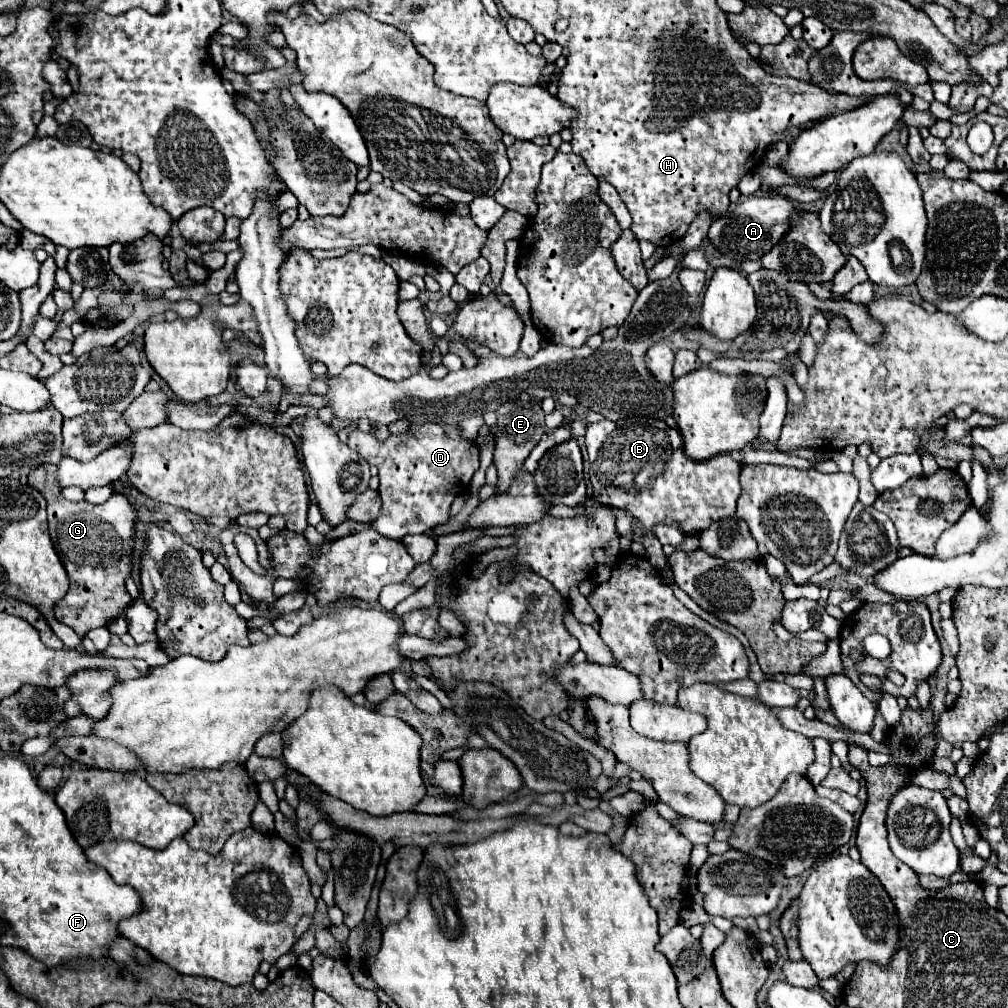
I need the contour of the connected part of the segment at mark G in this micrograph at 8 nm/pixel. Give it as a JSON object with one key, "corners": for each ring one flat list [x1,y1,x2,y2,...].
{"corners":[[44,463,30,471,28,483,38,489,48,503,48,531,56,553,70,577,70,591,54,607,60,623,72,627,78,635,112,623,132,601,126,591,126,577,132,573,132,551,136,535,136,509,122,493,112,493,106,503,72,503,62,497,56,465]]}

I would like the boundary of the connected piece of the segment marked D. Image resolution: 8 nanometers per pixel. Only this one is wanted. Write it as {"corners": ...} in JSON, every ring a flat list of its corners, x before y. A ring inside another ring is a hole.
{"corners":[[412,423,406,433,390,435,384,443,380,443,374,433,352,429,348,445,380,471,378,493,382,497,382,511,372,527,390,539,402,539,410,533,428,533,436,525,446,523,452,501,468,491,472,475,480,467,478,447,462,439,456,425]]}

